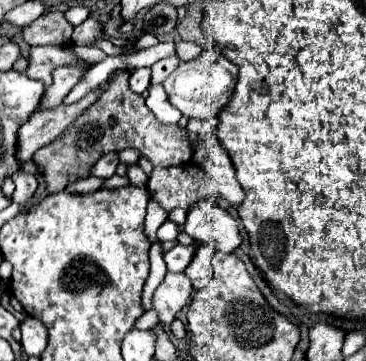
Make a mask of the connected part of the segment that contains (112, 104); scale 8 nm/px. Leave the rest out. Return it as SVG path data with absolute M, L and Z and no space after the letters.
M115 70L109 76L107 86L97 96L97 100L81 116L77 116L61 132L61 136L57 136L51 144L35 152L33 162L43 170L47 182L45 194L65 190L67 188L65 176L69 176L69 172L87 176L89 166L107 152L121 152L125 148L133 148L139 152L139 156L147 158L153 166L163 166L163 168L181 166L191 160L193 152L189 152L189 144L185 144L185 128L179 128L177 124L171 126L159 124L155 114L145 106L145 98L129 90L127 80L129 80L129 72Z

